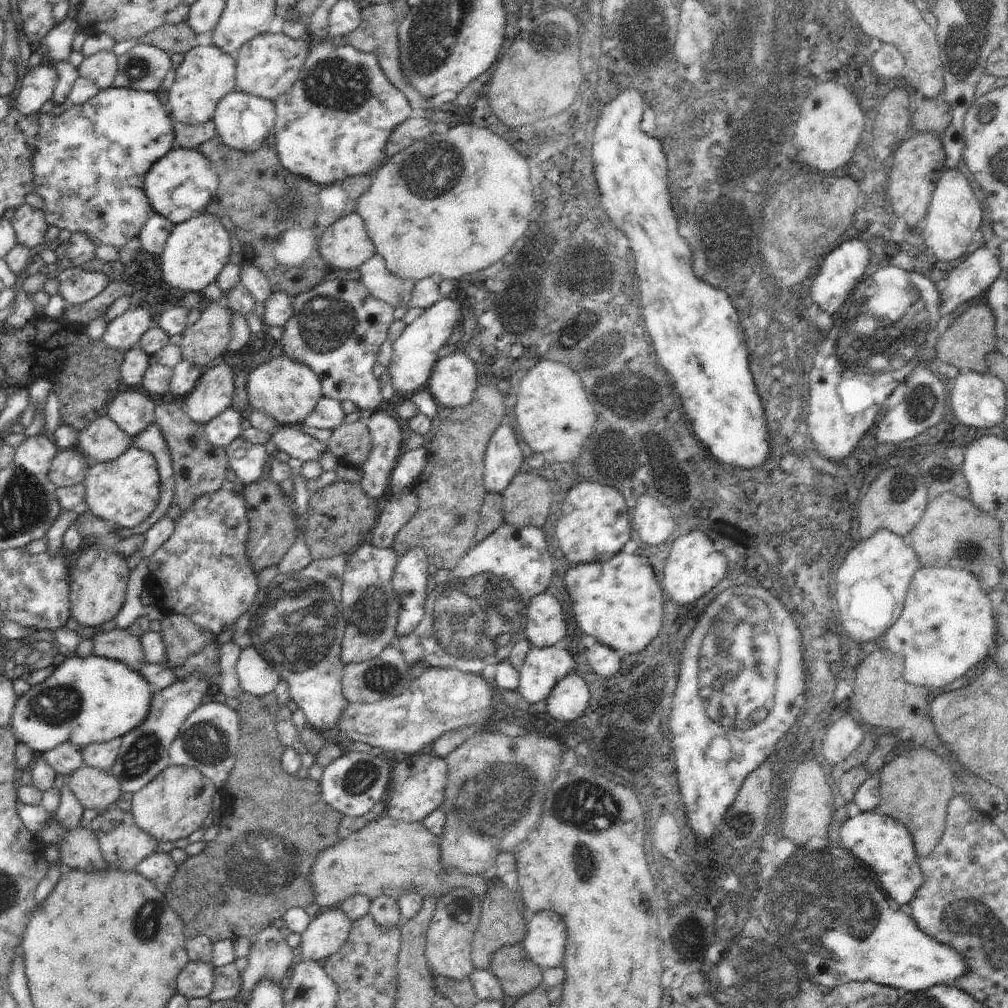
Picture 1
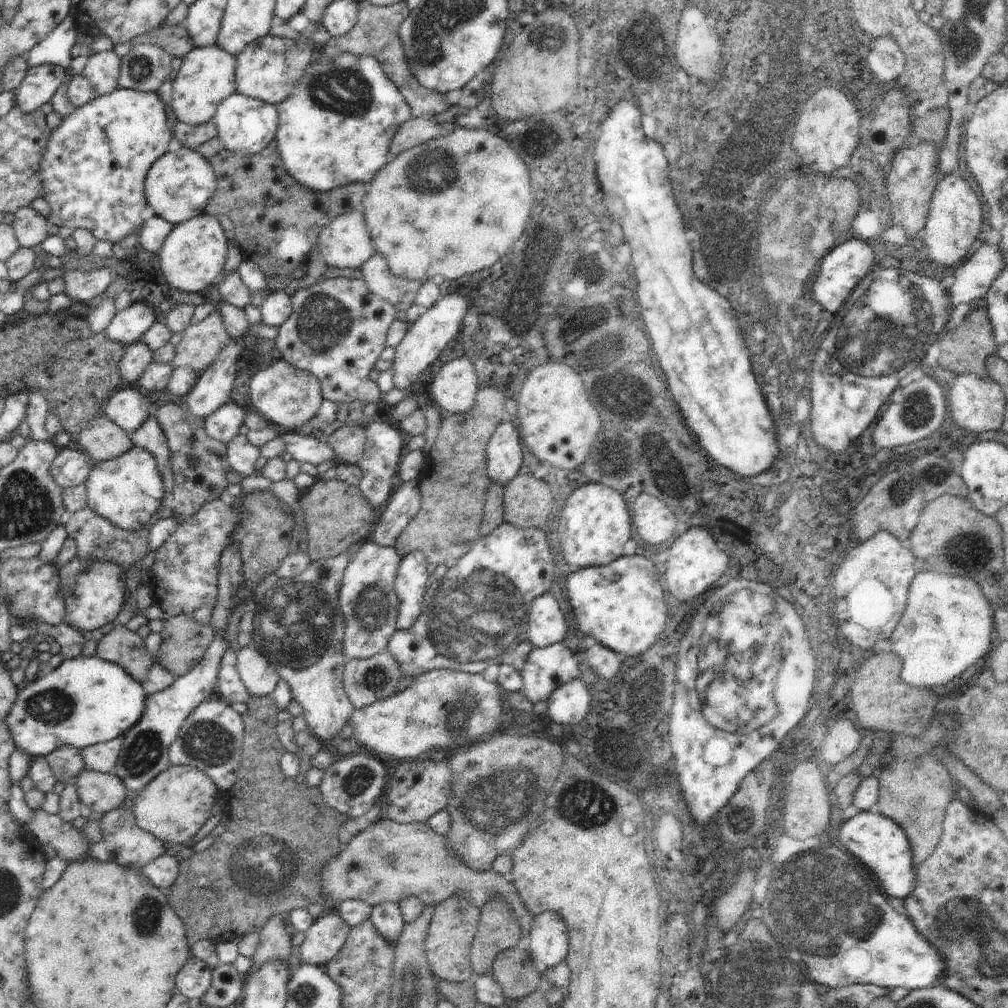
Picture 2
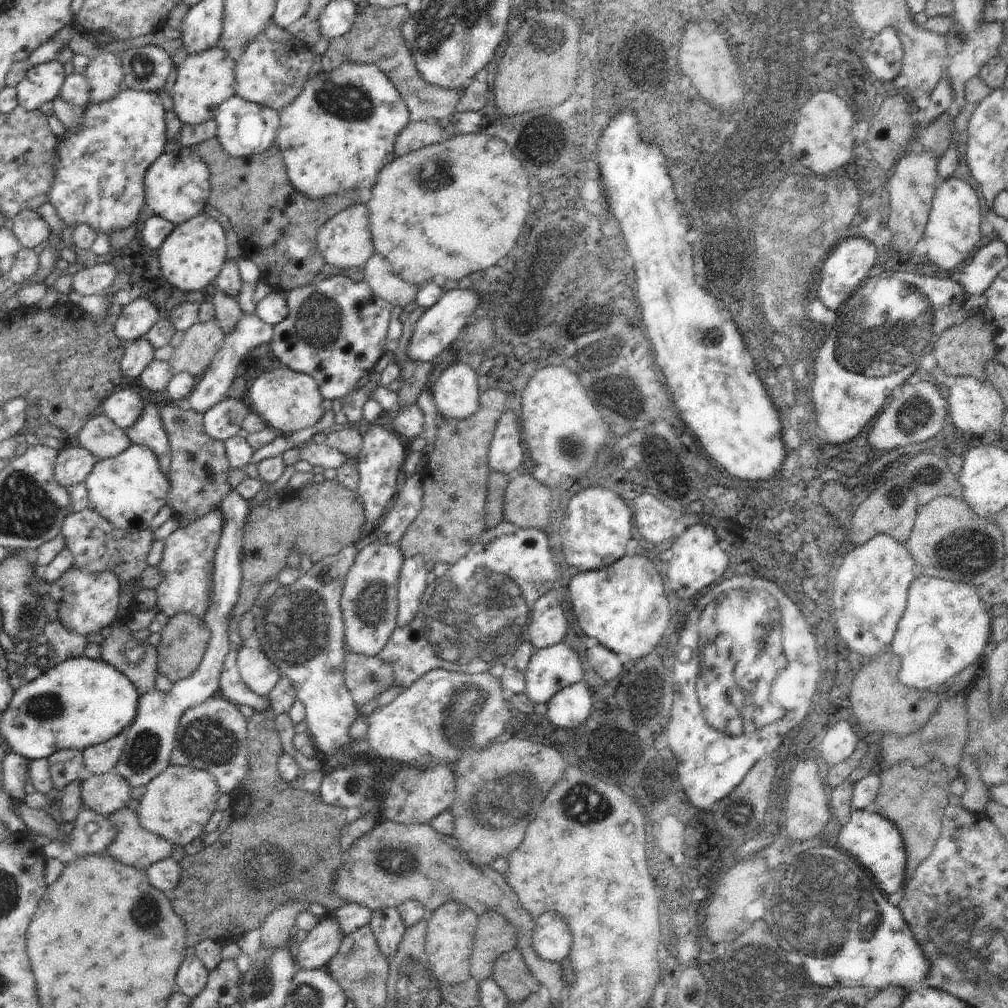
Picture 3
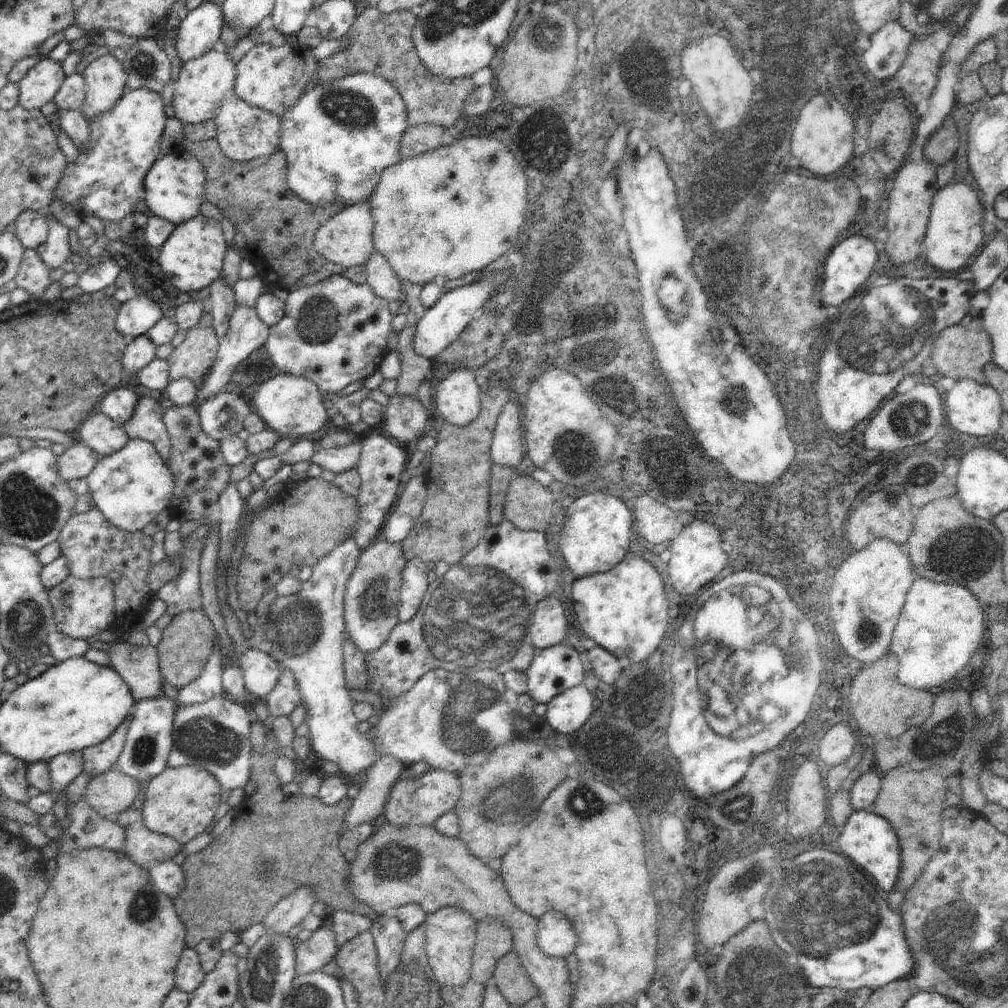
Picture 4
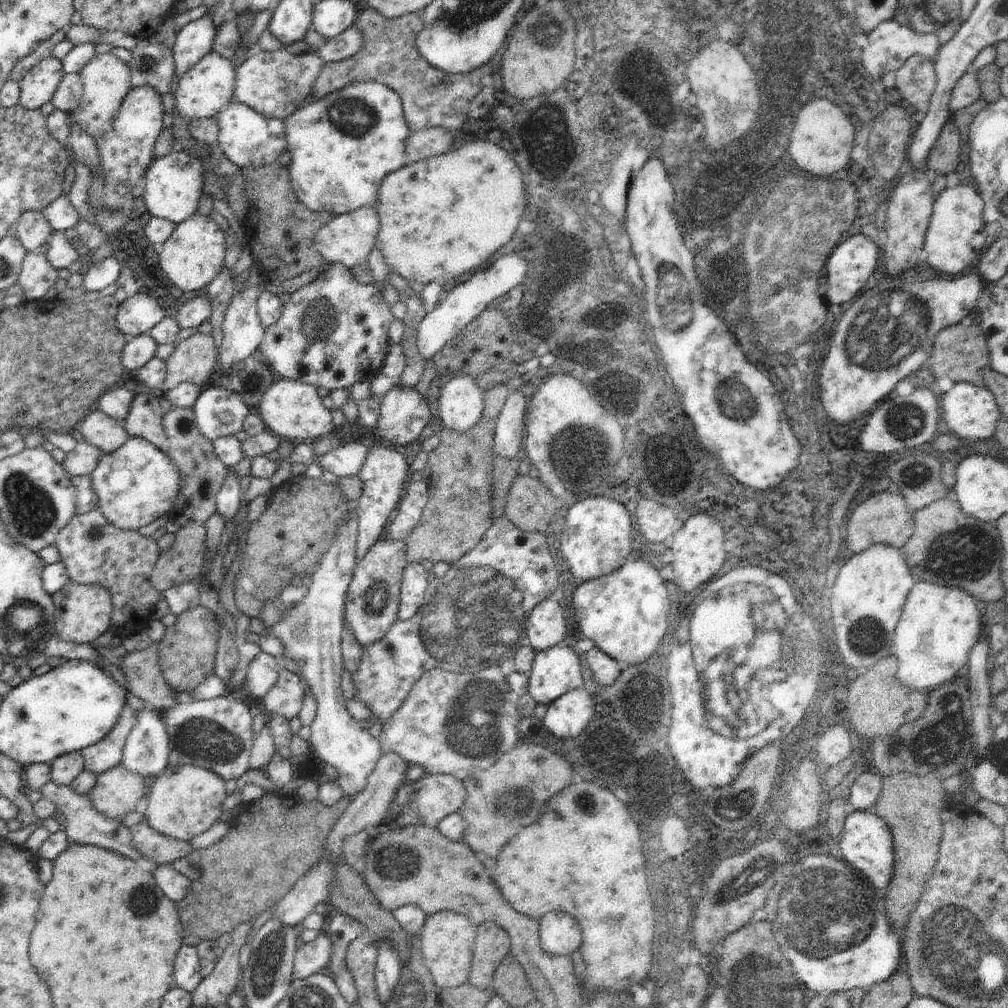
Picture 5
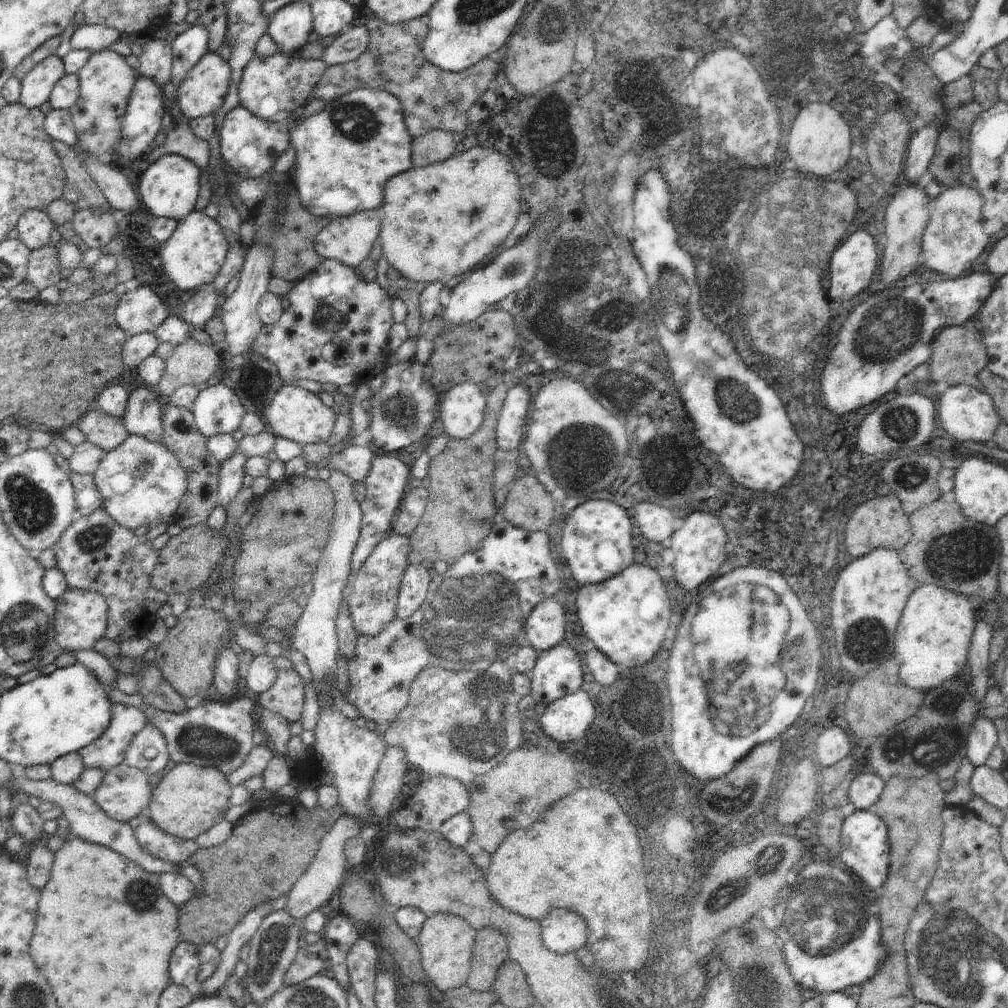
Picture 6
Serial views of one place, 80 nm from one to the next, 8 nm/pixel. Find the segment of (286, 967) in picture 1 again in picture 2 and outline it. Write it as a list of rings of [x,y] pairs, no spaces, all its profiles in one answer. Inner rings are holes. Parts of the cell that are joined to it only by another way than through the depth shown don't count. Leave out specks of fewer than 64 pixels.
[[[289,912],[278,913],[271,916],[259,932],[260,942],[255,953],[252,956],[251,970],[244,976],[256,969],[259,969],[269,960],[288,962],[290,951],[292,950],[291,936],[286,931],[286,921],[289,918]]]

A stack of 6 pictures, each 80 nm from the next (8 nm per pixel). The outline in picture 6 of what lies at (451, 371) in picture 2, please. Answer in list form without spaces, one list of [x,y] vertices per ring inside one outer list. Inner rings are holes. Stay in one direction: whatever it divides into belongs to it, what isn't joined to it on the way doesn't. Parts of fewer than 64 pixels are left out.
[[[464,381],[447,387],[445,394],[440,404],[440,431],[458,440],[470,438],[483,423],[487,399],[484,386]]]

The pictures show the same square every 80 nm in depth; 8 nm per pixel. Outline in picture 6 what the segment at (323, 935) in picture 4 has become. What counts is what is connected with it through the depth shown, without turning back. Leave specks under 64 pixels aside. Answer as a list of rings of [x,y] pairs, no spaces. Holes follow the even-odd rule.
[[[321,938],[317,944],[309,945],[302,942],[302,947],[297,952],[289,969],[283,978],[284,988],[296,986],[305,980],[312,978],[327,968],[329,954],[325,940]]]

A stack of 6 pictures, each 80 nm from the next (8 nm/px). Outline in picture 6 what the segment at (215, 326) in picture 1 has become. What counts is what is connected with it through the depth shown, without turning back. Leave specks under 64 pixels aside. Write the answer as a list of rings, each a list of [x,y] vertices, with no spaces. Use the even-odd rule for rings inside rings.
[[[189,338],[176,346],[165,360],[165,369],[160,380],[152,386],[154,396],[165,402],[181,386],[198,386],[210,380],[221,369],[220,353],[211,345],[198,343]]]

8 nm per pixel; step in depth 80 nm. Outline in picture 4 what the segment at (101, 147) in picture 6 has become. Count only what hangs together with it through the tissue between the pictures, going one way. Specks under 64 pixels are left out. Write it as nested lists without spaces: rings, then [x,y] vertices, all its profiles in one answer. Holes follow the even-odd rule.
[[[112,52],[93,60],[82,73],[88,93],[78,110],[83,114],[86,122],[90,124],[98,115],[111,111],[117,105],[127,90],[128,73],[123,69],[123,61],[116,59]]]

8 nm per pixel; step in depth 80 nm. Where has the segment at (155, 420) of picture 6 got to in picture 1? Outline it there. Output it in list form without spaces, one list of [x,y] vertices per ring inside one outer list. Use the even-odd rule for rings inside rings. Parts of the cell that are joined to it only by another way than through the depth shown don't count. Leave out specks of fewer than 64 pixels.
[[[156,422],[150,423],[142,432],[131,437],[131,439],[133,440],[134,446],[151,452],[154,455],[161,482],[161,493],[156,508],[142,524],[138,524],[133,529],[116,529],[116,532],[122,538],[145,534],[156,522],[167,515],[168,508],[172,505],[171,502],[175,493],[173,460],[167,441],[161,432],[160,425]]]

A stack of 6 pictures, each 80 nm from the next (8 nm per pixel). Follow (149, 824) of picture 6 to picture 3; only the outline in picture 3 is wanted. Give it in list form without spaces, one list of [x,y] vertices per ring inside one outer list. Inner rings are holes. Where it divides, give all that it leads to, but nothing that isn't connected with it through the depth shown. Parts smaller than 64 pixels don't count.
[[[124,807],[109,819],[112,826],[117,828],[117,837],[104,854],[145,871],[158,861],[172,856],[174,845],[164,837],[142,828],[137,811]]]

